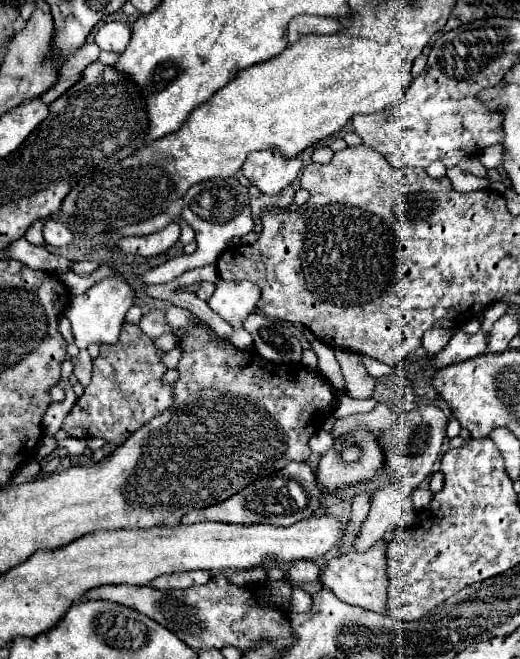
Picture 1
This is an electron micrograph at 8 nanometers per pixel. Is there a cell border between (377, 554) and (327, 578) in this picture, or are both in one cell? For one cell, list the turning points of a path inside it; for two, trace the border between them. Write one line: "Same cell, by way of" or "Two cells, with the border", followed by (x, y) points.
Same cell, by way of (358, 562), (339, 584)

